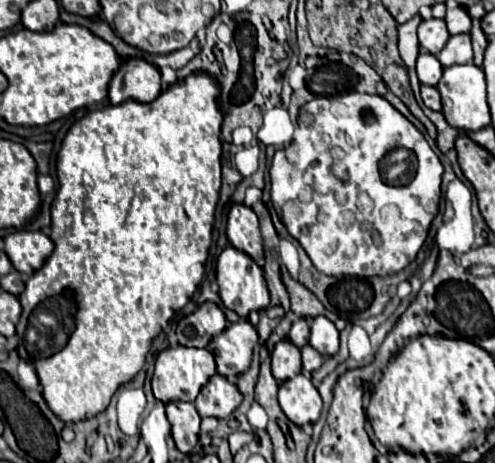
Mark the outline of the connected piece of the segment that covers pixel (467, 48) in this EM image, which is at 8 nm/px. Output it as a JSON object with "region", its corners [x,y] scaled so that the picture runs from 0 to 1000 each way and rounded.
{"region":[[[927,73],[907,78],[899,104],[887,112],[887,134],[903,147],[915,138],[943,138],[956,134],[956,104],[952,104],[952,78]]]}

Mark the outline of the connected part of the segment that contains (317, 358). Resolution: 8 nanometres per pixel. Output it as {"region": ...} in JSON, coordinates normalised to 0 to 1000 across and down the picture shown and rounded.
{"region":[[[624,743],[608,752],[608,769],[612,769],[612,795],[616,795],[616,803],[640,799],[648,790],[648,782],[653,782],[653,769],[644,760],[636,760],[636,752],[628,752]]]}

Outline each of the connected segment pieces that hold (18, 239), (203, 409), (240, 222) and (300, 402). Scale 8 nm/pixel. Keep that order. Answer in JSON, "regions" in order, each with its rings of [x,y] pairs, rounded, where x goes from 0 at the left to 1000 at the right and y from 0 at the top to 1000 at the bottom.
{"regions":[[[[34,497],[10,510],[10,544],[30,583],[63,596],[103,553],[107,523],[87,501]]],[[[426,812],[394,864],[394,881],[406,898],[463,903],[491,868],[491,851],[455,812]]],[[[467,445],[459,471],[459,514],[479,540],[503,549],[523,575],[531,575],[531,510],[523,497],[523,475],[503,445]]],[[[600,808],[564,834],[564,877],[588,911],[612,920],[640,911],[653,864],[628,821],[612,808]]]]}

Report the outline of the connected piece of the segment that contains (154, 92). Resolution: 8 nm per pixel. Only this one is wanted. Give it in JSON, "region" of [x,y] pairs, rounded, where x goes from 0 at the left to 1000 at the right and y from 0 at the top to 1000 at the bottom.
{"region":[[[257,125],[232,156],[220,181],[224,225],[244,225],[248,216],[305,220],[325,199],[321,147],[293,125]]]}

